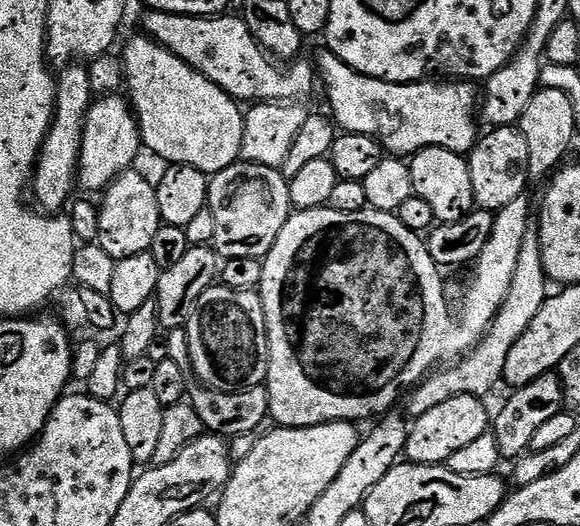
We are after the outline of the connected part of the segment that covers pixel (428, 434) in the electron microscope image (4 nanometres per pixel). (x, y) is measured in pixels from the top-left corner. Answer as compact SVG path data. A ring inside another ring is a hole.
M458 396L441 402L441 406L414 417L410 425L411 433L407 439L406 459L413 464L446 465L457 450L463 449L468 442L481 438L492 427L493 416L478 396Z

